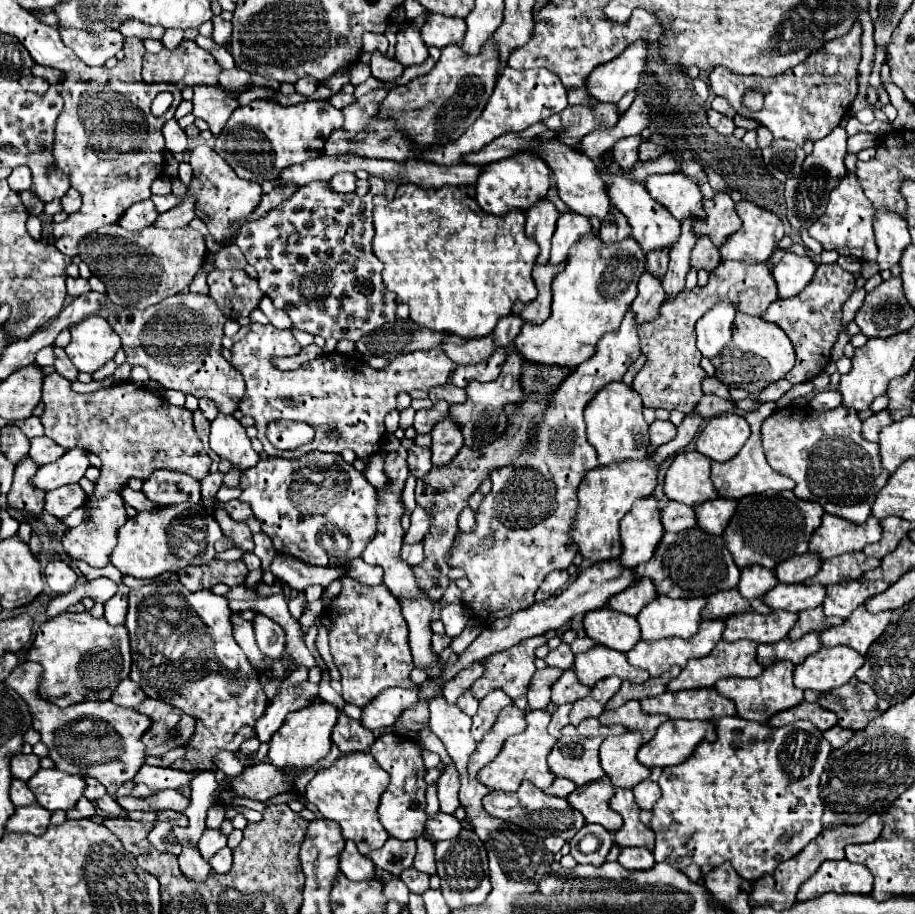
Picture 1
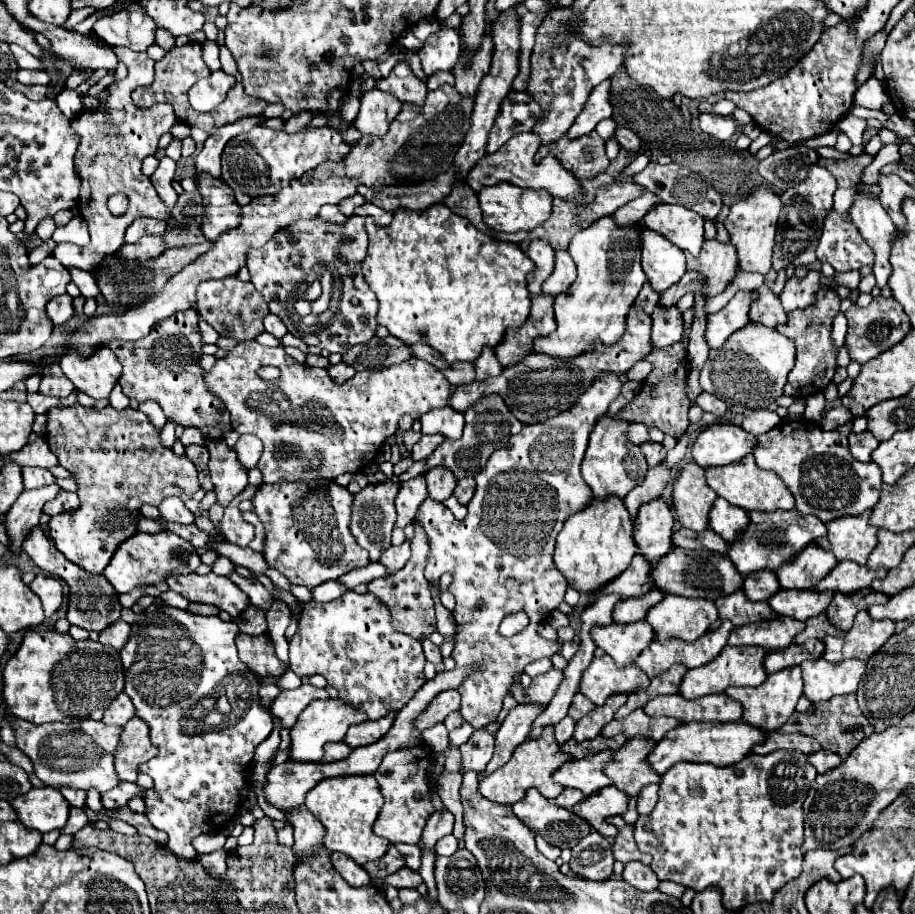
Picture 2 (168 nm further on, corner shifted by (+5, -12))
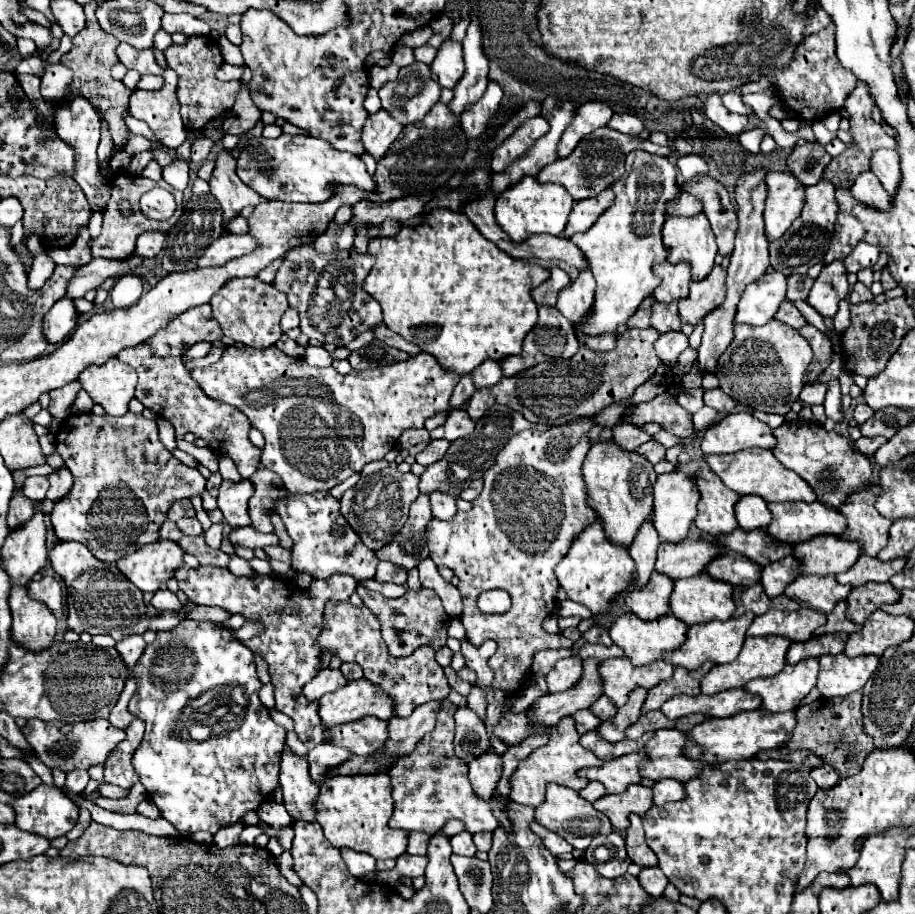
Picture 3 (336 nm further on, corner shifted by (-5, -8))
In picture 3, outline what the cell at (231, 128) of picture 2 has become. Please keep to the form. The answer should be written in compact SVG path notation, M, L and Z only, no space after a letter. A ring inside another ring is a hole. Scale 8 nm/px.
M220 149L214 163L216 163L216 167L214 167L208 183L210 183L212 195L220 203L226 219L240 213L246 205L258 205L260 201L266 201L238 179L236 159L230 149Z

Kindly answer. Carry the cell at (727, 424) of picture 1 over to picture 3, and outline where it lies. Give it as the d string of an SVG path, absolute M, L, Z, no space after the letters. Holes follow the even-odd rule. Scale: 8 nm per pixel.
M732 413L706 429L700 447L704 455L726 455L750 447L772 449L774 445L776 439L766 423L750 413Z

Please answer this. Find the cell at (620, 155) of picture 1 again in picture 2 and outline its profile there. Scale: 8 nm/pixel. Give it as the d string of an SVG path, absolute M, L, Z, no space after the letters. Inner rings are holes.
M616 127L616 139L618 139L618 143L626 149L626 151L630 151L632 155L642 147L642 143L640 143L640 139L638 139L638 135L634 133L634 131L630 131L630 129L626 129L626 127Z

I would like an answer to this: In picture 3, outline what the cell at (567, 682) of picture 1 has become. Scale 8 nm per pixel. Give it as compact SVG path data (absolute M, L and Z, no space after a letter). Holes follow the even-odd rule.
M600 695L594 703L592 703L592 707L590 707L590 711L598 717L598 719L608 719L608 717L612 717L612 713L616 713L616 705L606 697L606 695Z

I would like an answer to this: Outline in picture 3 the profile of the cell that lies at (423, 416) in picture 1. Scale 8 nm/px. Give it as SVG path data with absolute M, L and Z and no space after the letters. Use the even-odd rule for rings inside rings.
M432 439L426 449L422 453L416 455L416 461L424 467L428 467L432 461L438 461L440 457L444 457L446 449L450 447L450 441L444 441L444 439Z

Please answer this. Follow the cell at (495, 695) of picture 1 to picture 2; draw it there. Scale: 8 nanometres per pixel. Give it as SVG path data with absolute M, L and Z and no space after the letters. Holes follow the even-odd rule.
M478 729L470 737L470 741L460 747L460 751L462 751L462 773L466 771L484 773L488 761L492 759L494 735L484 729Z

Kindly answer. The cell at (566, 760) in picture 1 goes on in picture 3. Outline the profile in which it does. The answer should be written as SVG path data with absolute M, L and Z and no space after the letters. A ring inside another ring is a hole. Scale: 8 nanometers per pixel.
M644 751L630 753L624 757L614 757L606 761L602 767L586 767L580 769L578 775L586 779L600 781L606 787L606 793L624 793L624 789L632 783L640 783L638 763L644 759Z

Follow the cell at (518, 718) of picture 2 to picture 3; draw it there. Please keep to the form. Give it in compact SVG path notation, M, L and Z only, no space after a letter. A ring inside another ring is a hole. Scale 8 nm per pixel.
M586 659L580 681L562 693L546 693L528 709L528 719L540 727L554 727L562 717L588 709L596 697L602 695L602 681L598 675L598 661Z

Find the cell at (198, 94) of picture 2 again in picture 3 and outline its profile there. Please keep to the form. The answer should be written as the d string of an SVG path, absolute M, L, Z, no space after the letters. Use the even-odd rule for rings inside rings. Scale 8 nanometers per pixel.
M224 63L224 65L218 69L216 77L218 77L220 81L240 81L240 77L242 77L242 67Z

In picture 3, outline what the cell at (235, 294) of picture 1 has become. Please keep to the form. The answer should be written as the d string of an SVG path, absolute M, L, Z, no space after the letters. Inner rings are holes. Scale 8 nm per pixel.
M258 277L248 279L230 279L226 281L220 291L210 299L210 307L214 319L218 321L222 333L234 341L240 341L248 347L268 347L274 345L282 331L280 331L280 317L288 309L286 295L278 291L274 285L260 281Z

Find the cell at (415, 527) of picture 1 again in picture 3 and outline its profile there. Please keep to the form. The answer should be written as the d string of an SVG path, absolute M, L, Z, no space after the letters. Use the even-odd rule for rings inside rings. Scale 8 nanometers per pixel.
M380 561L378 569L376 569L376 579L378 581L392 581L392 583L406 583L408 579L408 571L402 569L400 565L392 563L392 561Z

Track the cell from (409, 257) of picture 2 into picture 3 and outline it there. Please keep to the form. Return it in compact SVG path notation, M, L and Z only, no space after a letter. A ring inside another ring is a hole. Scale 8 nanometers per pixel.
M432 209L424 221L416 227L402 227L398 235L394 237L372 237L370 239L370 245L368 245L368 251L376 257L374 261L374 267L370 271L370 275L366 277L364 281L364 289L382 305L382 313L384 313L384 323L400 333L406 341L410 343L416 343L422 351L426 353L432 353L446 369L452 369L454 373L458 375L466 375L470 373L474 367L478 367L482 361L486 359L502 359L502 357L508 357L508 355L520 355L522 353L522 341L524 337L528 335L528 331L536 325L538 321L538 309L536 309L536 303L530 295L530 291L534 287L538 287L540 283L544 283L548 279L548 269L540 267L540 265L532 265L528 261L522 261L522 259L512 259L508 257L504 251L500 251L496 245L492 245L492 241L488 241L474 225L472 221L468 221L468 217L464 217L464 213L458 213L458 211L452 211L452 209Z

